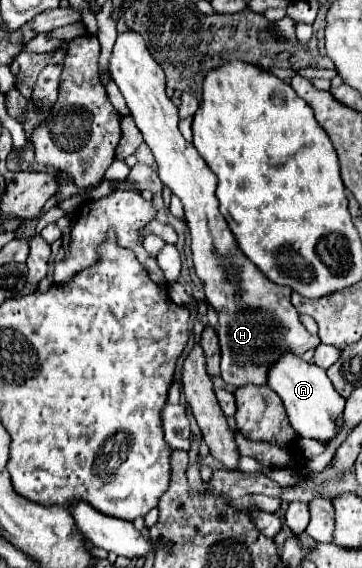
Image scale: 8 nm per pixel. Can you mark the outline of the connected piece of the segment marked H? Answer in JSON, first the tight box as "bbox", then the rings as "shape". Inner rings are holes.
{"bbox":[109,29,321,387],"shape":[[[127,29],[117,35],[111,59],[109,59],[109,75],[117,83],[119,91],[123,93],[131,115],[143,133],[145,143],[151,147],[155,161],[159,165],[159,179],[167,185],[185,207],[185,221],[191,231],[191,249],[193,249],[193,263],[197,277],[205,285],[205,299],[217,309],[219,313],[219,341],[221,341],[221,377],[225,383],[239,387],[239,385],[263,385],[265,373],[283,351],[293,349],[297,355],[303,355],[307,349],[317,347],[321,341],[319,337],[307,333],[301,325],[295,307],[291,305],[291,289],[281,287],[269,281],[249,259],[241,255],[237,249],[235,237],[229,231],[223,215],[219,213],[219,201],[215,197],[217,177],[215,173],[203,163],[197,149],[187,143],[177,127],[177,107],[165,95],[165,73],[151,57],[143,37]],[[219,253],[223,259],[233,259],[241,269],[241,285],[235,287],[227,281],[221,261],[215,257]]]}

